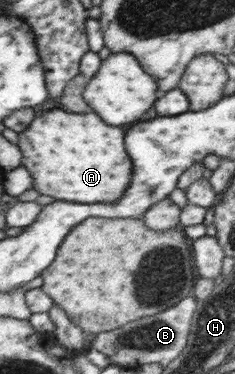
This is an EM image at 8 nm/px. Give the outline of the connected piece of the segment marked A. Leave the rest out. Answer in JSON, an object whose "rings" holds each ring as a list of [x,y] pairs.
{"rings":[[[50,111],[34,121],[28,131],[20,135],[18,145],[24,151],[22,166],[26,166],[34,175],[34,189],[41,194],[52,195],[70,203],[112,203],[122,197],[128,187],[128,175],[132,177],[132,162],[124,151],[122,143],[124,131],[120,127],[110,127],[98,119],[94,113],[66,113],[66,111]]]}

